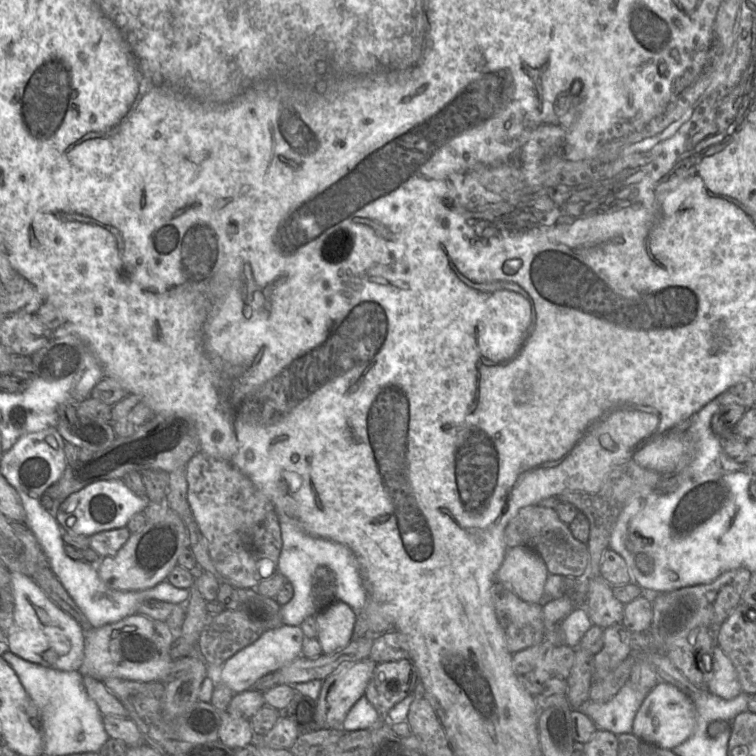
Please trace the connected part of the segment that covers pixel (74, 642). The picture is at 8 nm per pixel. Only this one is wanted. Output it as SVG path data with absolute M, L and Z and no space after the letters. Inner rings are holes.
M19 572L10 573L14 596L14 622L8 636L9 651L22 659L61 671L79 671L84 658L85 631L34 582Z

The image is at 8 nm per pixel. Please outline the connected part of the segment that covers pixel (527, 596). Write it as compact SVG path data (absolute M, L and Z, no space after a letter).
M516 546L507 548L503 562L496 573L496 582L504 584L527 603L541 603L548 574L545 562L535 551L526 546Z

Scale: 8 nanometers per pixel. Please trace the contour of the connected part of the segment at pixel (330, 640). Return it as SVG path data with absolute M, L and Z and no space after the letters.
M336 600L315 615L318 640L324 654L331 654L352 641L356 614L345 602Z

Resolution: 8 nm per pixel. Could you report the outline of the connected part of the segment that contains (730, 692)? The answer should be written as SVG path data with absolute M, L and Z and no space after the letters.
M719 645L714 648L713 656L714 675L707 685L707 690L725 700L732 700L742 692L738 673Z

